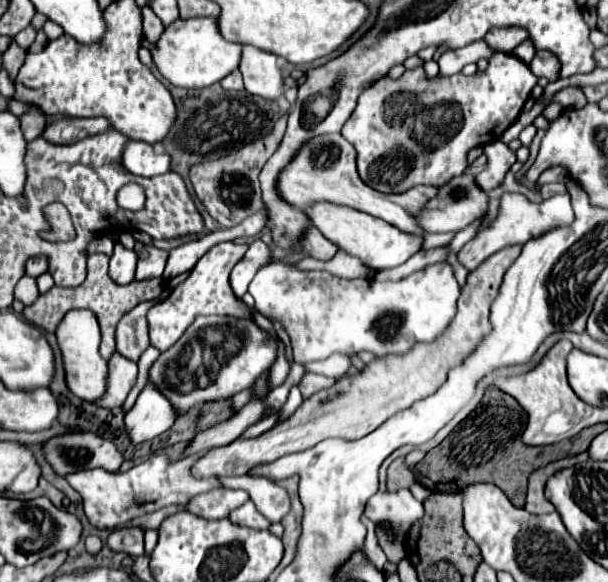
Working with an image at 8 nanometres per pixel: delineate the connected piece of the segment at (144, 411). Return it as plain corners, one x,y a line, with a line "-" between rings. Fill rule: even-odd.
152,382
144,386
136,404
128,410
124,418
126,430
134,444
160,436
170,428
170,424
174,424
174,420
174,406
170,404
170,400
166,400
166,396
162,396
160,388
156,388
156,384

